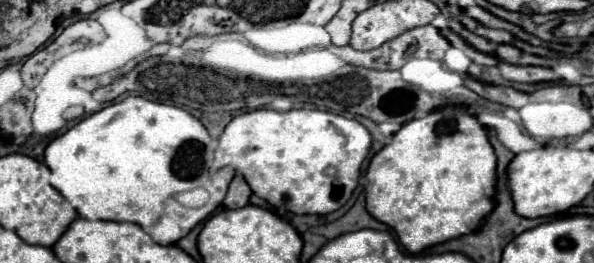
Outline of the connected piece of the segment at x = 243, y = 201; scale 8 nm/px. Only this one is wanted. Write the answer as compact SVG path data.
M240 173L234 175L230 187L228 187L228 193L226 193L226 199L224 199L224 205L228 209L240 209L244 205L248 205L248 199L250 199L252 191L248 187L248 183L244 181L244 177Z

